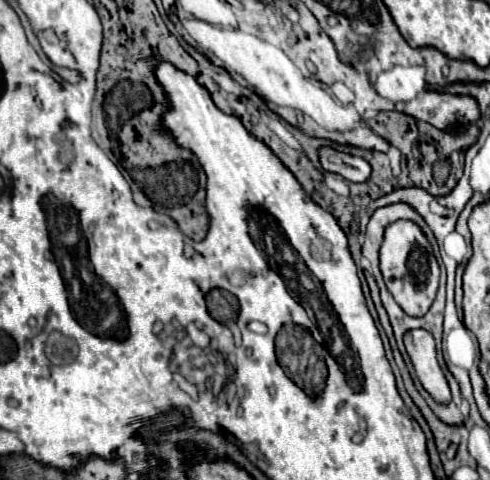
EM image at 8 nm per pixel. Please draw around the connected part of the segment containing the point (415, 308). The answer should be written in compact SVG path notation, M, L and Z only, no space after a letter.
M400 220L388 226L380 248L380 270L390 294L408 316L424 316L430 310L438 290L440 268L434 258L432 246L414 222Z

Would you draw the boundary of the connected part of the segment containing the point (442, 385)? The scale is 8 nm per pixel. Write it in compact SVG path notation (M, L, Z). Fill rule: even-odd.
M410 330L404 336L404 346L414 364L414 370L422 388L434 398L434 402L448 404L450 388L436 360L436 346L434 346L432 334L428 334L426 330Z

